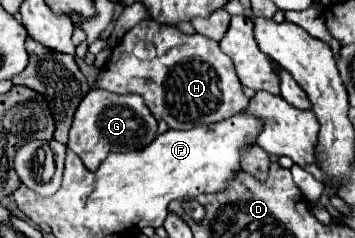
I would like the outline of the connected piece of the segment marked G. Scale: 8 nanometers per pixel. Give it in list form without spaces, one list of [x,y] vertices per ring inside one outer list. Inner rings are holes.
[[[92,88],[80,102],[70,128],[68,148],[76,152],[88,170],[96,170],[110,152],[132,152],[148,146],[156,136],[156,118],[140,96],[120,96]]]

